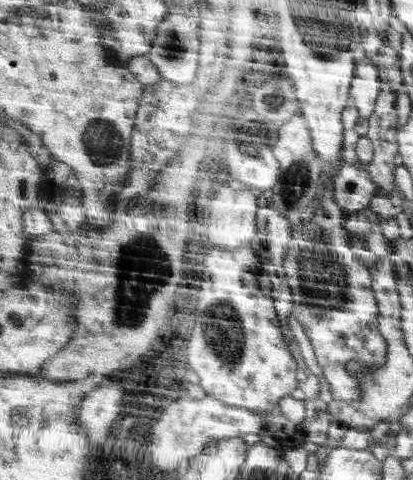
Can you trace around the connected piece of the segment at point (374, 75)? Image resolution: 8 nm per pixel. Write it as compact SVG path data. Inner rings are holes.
M372 59L362 61L362 67L358 66L357 77L353 81L353 89L351 90L351 97L354 97L353 101L361 113L358 127L355 130L360 136L366 137L371 129L372 114L377 108L383 90L381 73L374 63L376 61L372 61Z

